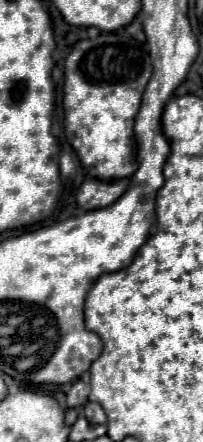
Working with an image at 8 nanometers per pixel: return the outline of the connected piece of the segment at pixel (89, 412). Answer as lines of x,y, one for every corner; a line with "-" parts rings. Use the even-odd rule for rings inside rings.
88,402
84,406
84,416
88,418
90,424
106,424
106,414
102,410
100,404
94,404
94,402

